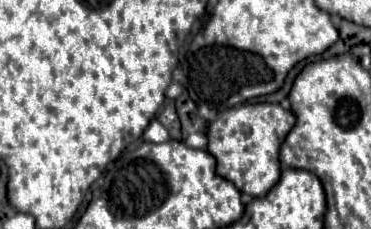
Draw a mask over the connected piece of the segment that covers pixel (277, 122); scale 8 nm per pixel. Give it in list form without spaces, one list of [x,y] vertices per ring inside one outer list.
[[[244,103],[234,109],[224,109],[214,121],[208,123],[208,153],[216,159],[216,173],[236,185],[238,191],[252,197],[264,197],[278,181],[280,173],[280,145],[286,139],[288,131],[294,127],[296,119],[290,111],[282,109],[278,103]]]

